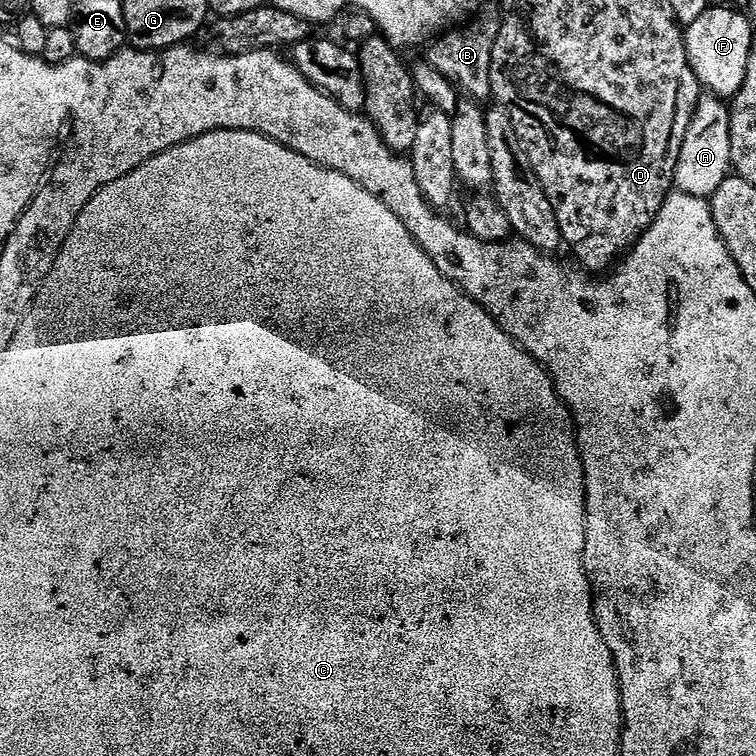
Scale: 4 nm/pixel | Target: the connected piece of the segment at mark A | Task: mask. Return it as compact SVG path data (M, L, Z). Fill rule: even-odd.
M703 93L696 104L690 126L687 127L682 151L675 168L673 185L682 193L694 197L710 198L715 190L732 172L732 155L730 154L731 109L721 98L712 93Z

